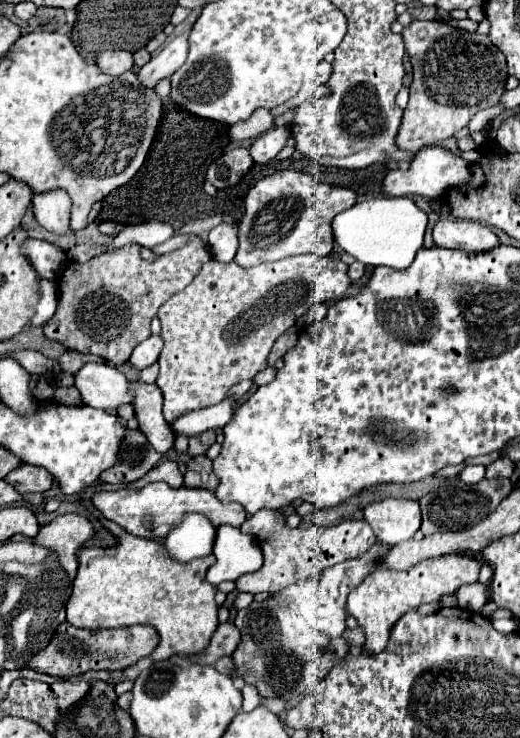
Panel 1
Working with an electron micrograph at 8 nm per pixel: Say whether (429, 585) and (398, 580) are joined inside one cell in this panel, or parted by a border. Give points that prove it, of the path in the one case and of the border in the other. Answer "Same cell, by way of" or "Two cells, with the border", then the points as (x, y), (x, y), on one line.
Same cell, by way of (412, 592)

